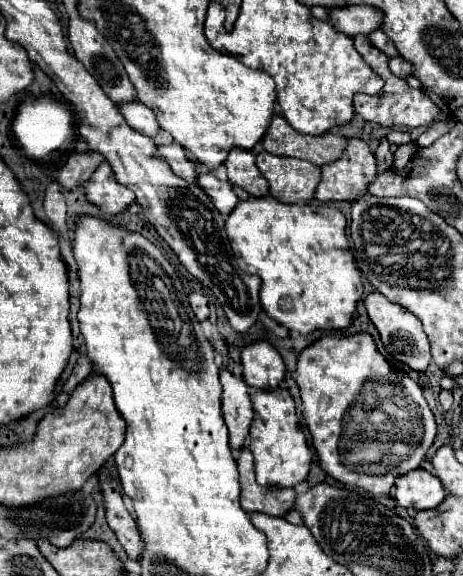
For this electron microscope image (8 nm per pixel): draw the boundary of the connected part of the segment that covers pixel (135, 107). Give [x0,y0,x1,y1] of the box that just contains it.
[117,102,157,138]

